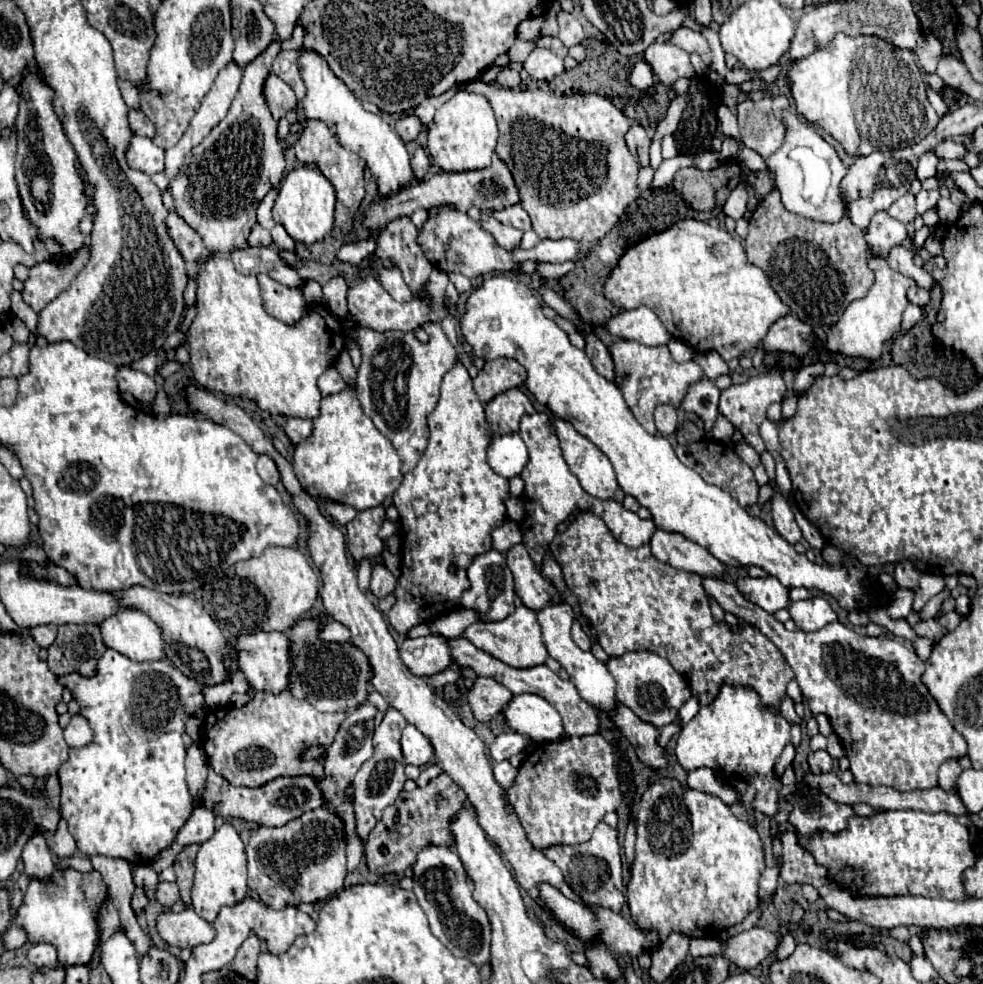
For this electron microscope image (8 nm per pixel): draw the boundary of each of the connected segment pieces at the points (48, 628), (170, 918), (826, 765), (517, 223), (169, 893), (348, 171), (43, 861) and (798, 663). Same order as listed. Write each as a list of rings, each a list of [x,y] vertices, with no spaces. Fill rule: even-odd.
[[[43,624],[43,626],[35,626],[29,630],[29,634],[33,636],[33,640],[41,646],[41,648],[49,648],[55,638],[57,638],[57,626],[55,624]]]
[[[193,908],[183,912],[163,912],[157,916],[157,932],[169,944],[177,948],[195,948],[215,938],[215,930],[209,922],[201,920]]]
[[[817,750],[809,754],[809,768],[813,774],[831,772],[831,764],[833,764],[833,758],[825,750]]]
[[[515,204],[515,206],[509,206],[509,208],[503,208],[503,210],[495,210],[491,212],[491,216],[495,216],[499,222],[503,224],[509,224],[509,226],[515,226],[517,230],[531,230],[531,222],[529,222],[529,216],[527,212]]]
[[[161,882],[155,896],[163,906],[173,906],[179,900],[179,888],[175,882]]]
[[[307,120],[305,130],[301,132],[299,140],[295,142],[295,152],[297,152],[297,160],[303,164],[315,164],[323,176],[333,184],[335,194],[337,194],[337,204],[335,204],[335,222],[337,226],[347,232],[351,228],[351,220],[355,210],[359,208],[363,196],[365,196],[365,180],[363,180],[363,172],[365,172],[365,160],[361,156],[357,156],[355,152],[345,150],[335,136],[329,132],[327,124],[321,120]]]
[[[37,832],[27,842],[27,846],[23,850],[23,864],[25,864],[25,874],[29,878],[37,878],[37,880],[49,880],[53,876],[53,872],[57,870],[41,832]]]
[[[703,578],[703,588],[711,598],[719,602],[719,606],[725,612],[731,612],[739,620],[757,626],[757,630],[763,632],[781,650],[787,664],[795,672],[795,680],[813,716],[817,714],[829,716],[831,726],[839,736],[841,746],[851,762],[851,772],[855,776],[855,782],[871,784],[871,786],[891,786],[899,792],[927,790],[937,786],[937,770],[943,760],[961,758],[963,754],[967,754],[967,744],[963,736],[951,726],[947,716],[937,706],[935,698],[929,694],[927,686],[921,682],[925,664],[907,646],[883,636],[879,638],[861,636],[855,630],[843,626],[841,622],[831,622],[815,632],[803,632],[803,630],[789,632],[771,614],[763,612],[763,608],[751,604],[735,588],[733,582]]]

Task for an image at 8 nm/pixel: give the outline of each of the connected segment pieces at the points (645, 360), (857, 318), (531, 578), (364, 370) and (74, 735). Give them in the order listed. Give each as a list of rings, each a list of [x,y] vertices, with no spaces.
[[[617,340],[609,346],[613,364],[615,364],[615,386],[623,392],[623,398],[627,402],[627,408],[633,412],[633,416],[639,420],[639,424],[651,432],[657,434],[653,424],[653,410],[659,404],[669,404],[679,408],[683,402],[683,396],[687,394],[687,388],[695,384],[695,380],[701,380],[703,372],[701,368],[689,360],[685,364],[677,364],[667,346],[649,348],[639,342],[629,340]]]
[[[873,256],[869,260],[869,268],[875,272],[875,284],[869,288],[869,294],[861,300],[853,300],[839,322],[831,326],[831,332],[827,334],[827,348],[831,352],[839,352],[845,356],[861,356],[867,360],[879,360],[883,352],[883,344],[891,340],[891,336],[899,330],[901,314],[905,310],[907,302],[907,288],[915,284],[911,278],[891,270],[885,262],[885,258]]]
[[[515,544],[505,558],[515,578],[515,594],[521,598],[521,602],[527,608],[537,612],[543,606],[547,606],[549,600],[561,598],[557,588],[553,584],[547,584],[547,580],[535,570],[533,560],[529,558],[523,544]]]
[[[441,324],[431,326],[429,342],[421,344],[411,332],[375,332],[357,328],[363,362],[357,374],[357,398],[375,428],[387,436],[401,458],[401,472],[407,474],[419,462],[427,446],[427,416],[437,400],[443,376],[457,364],[457,348],[447,340]]]
[[[75,714],[69,722],[69,726],[65,728],[65,742],[69,748],[81,748],[91,744],[93,740],[93,732],[91,726],[87,724],[87,720],[81,714]]]

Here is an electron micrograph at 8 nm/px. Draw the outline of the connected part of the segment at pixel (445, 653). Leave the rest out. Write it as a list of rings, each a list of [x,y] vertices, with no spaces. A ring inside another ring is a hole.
[[[423,636],[423,638],[405,638],[399,648],[403,664],[415,676],[431,676],[447,670],[453,664],[449,642],[443,636]]]

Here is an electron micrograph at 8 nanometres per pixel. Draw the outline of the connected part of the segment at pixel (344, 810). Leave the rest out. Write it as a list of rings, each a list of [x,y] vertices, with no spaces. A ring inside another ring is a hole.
[[[365,704],[365,706],[359,706],[355,710],[349,710],[347,712],[347,718],[345,722],[341,724],[337,736],[335,736],[335,742],[331,744],[329,750],[323,750],[323,748],[309,748],[303,758],[317,758],[319,754],[325,754],[327,756],[327,762],[325,762],[325,780],[317,782],[319,788],[323,790],[325,798],[329,800],[329,806],[335,808],[335,812],[345,820],[345,834],[347,834],[347,870],[349,872],[355,872],[361,858],[363,858],[363,844],[361,840],[357,838],[355,834],[355,818],[353,818],[353,806],[345,800],[343,792],[347,788],[347,784],[353,780],[355,772],[361,768],[363,762],[367,762],[371,756],[373,756],[373,730],[375,730],[375,724],[373,724],[373,718],[377,714],[377,708],[373,704]]]

